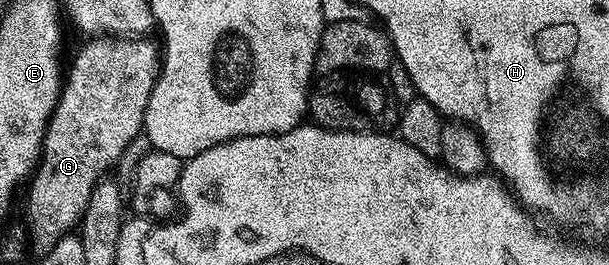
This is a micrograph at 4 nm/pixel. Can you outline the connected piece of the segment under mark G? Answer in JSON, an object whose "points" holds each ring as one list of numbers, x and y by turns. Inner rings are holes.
{"points":[[93,37,82,45,73,61,73,68,68,68,67,78,64,80,61,88,61,95,57,99,57,107,53,111,52,117,49,118,49,127,45,130,45,142,41,144,41,158,38,159,36,168,28,180,29,196,23,199,23,207,41,207,41,211,57,211,57,207,69,207,69,225,76,228,80,224,83,213,87,209,87,201,91,201,91,193,100,179,106,178,107,173,112,167,116,168,121,162,123,153,127,145,131,145,133,138,142,134,145,126,145,108,151,101,151,93,157,84,157,76,161,73,162,52,158,44,152,43,149,37]]}

